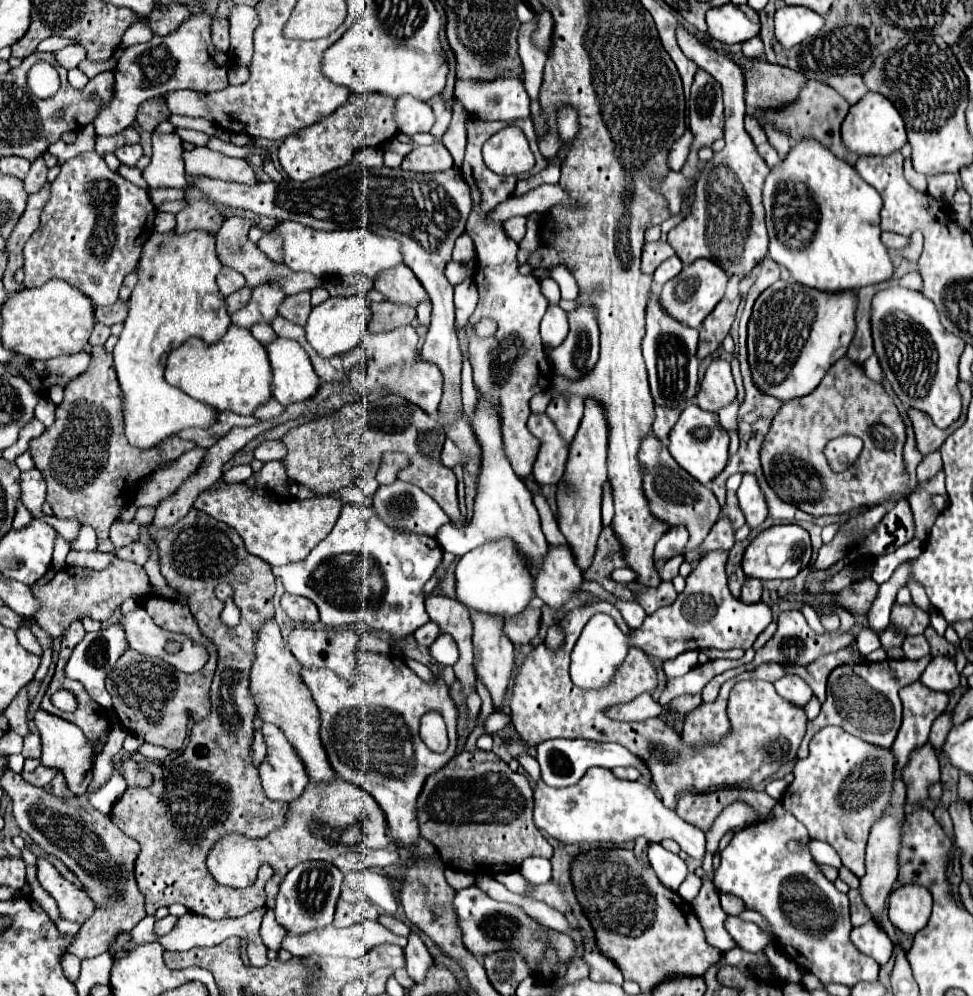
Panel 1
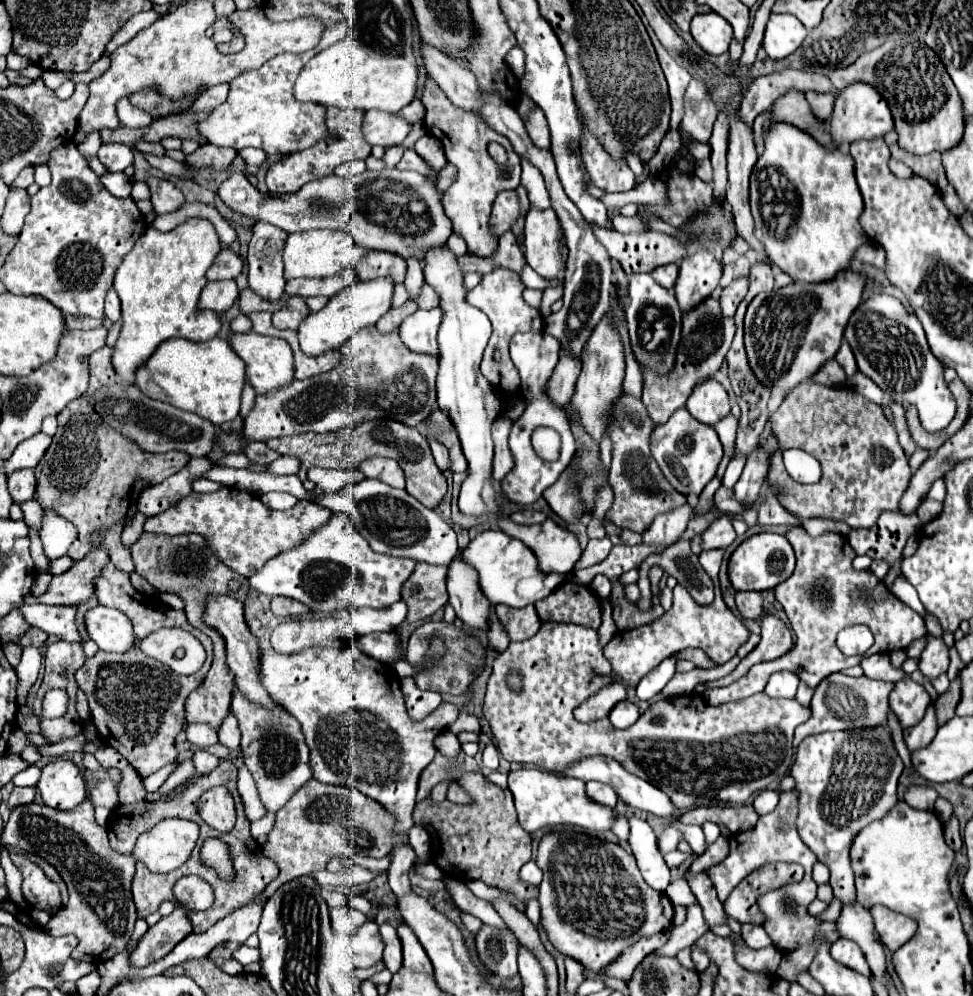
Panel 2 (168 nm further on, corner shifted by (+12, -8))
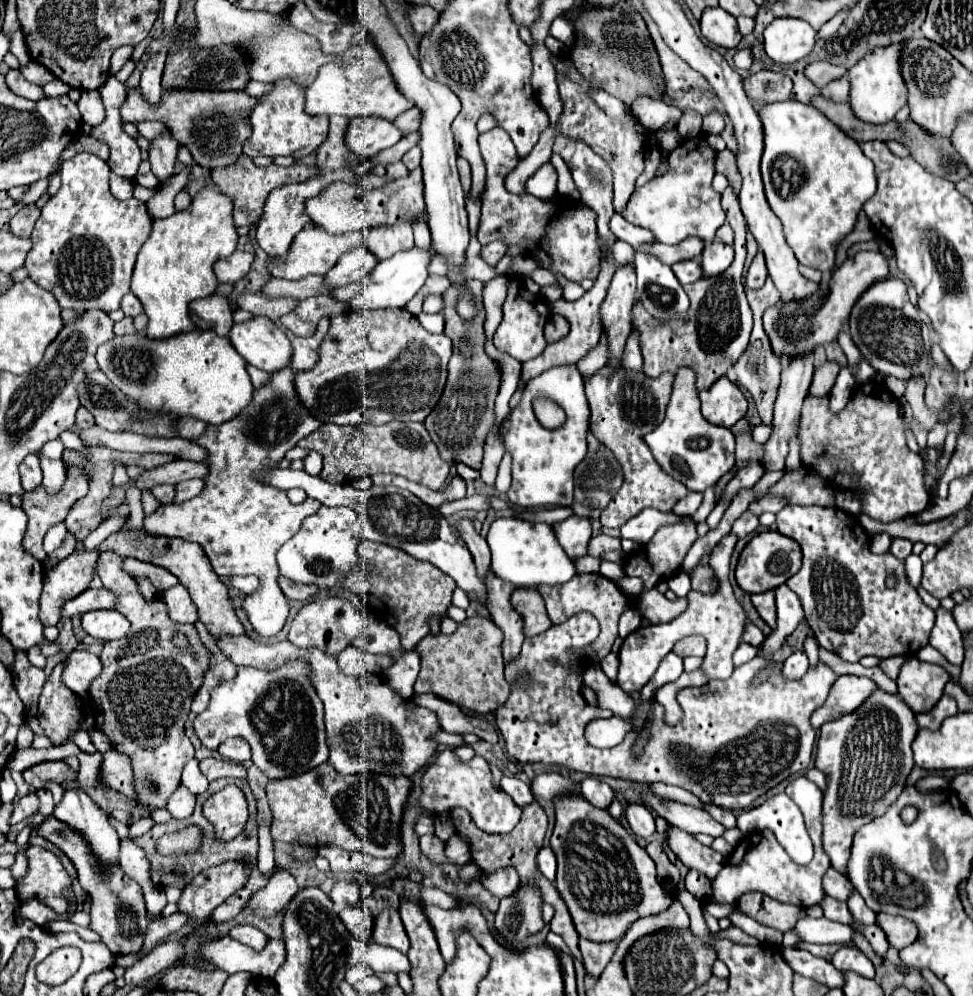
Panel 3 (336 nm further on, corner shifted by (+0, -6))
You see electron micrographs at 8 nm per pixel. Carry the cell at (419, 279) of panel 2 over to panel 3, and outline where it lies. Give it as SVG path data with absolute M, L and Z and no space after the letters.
M416 222L414 226L414 238L416 238L416 246L418 248L428 248L430 246L430 232L428 232L428 226L426 222Z

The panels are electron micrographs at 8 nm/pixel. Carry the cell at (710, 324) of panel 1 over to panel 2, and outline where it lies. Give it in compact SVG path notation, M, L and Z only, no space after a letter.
M738 278L720 292L720 304L722 304L724 316L734 316L738 304L744 300L744 296L748 292L748 286L750 286L748 278Z

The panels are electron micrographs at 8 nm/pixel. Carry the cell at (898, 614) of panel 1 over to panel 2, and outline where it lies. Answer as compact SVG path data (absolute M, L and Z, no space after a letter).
M794 526L784 536L788 538L788 542L796 552L796 568L788 580L780 582L774 588L774 594L776 600L784 606L792 628L796 628L798 642L784 656L752 666L748 674L744 674L740 680L732 682L730 686L708 688L704 694L708 704L712 706L730 700L742 700L746 696L762 692L766 688L770 674L778 670L792 670L810 688L816 688L822 678L860 664L862 656L846 658L836 646L836 634L842 628L854 624L866 624L876 640L874 646L864 656L872 656L876 652L888 654L894 650L906 650L912 640L926 636L924 618L918 612L914 612L910 606L900 602L886 588L886 584L878 580L870 570L858 572L852 568L852 560L856 558L856 552L848 544L846 536L836 532L824 532L818 538L812 538L802 526Z

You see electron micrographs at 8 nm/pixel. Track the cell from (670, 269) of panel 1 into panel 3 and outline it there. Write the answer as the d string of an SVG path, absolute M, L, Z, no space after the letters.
M696 260L676 262L676 264L672 266L672 270L674 270L674 274L676 274L676 278L680 280L682 286L692 284L692 282L696 282L696 280L702 278L702 268L700 268L700 262L696 262Z

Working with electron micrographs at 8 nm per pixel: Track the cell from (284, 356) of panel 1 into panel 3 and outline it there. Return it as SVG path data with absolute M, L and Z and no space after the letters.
M264 316L234 324L230 330L230 340L248 364L266 370L268 374L286 368L292 360L292 344L288 336Z

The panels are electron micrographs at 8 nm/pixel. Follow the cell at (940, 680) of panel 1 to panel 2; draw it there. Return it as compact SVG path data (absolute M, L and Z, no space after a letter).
M926 634L928 644L920 654L920 670L928 680L934 680L942 672L948 670L948 646L944 644L942 638L934 638L932 634Z

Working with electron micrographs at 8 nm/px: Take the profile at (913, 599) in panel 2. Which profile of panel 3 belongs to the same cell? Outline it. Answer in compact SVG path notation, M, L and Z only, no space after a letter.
M910 554L910 556L904 560L904 564L906 564L906 578L908 578L908 582L910 582L914 588L918 588L918 586L920 586L920 580L922 580L922 560L920 560L920 556Z

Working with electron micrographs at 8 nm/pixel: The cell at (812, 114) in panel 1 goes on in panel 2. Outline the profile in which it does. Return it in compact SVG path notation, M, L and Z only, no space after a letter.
M806 92L806 100L812 106L812 112L820 118L820 120L830 120L832 116L832 108L834 108L834 96L830 92L826 94L818 94L818 92Z

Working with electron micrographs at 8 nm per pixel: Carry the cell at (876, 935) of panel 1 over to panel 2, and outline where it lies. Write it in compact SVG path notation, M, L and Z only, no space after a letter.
M840 938L838 942L834 942L834 944L830 946L830 956L832 956L836 962L852 968L854 972L864 974L864 976L870 976L868 962L866 962L862 950L860 950L852 940Z

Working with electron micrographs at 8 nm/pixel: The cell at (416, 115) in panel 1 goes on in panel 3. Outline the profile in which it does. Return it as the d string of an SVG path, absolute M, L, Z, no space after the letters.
M378 116L352 118L346 132L348 148L362 158L372 158L380 150L394 146L400 138L402 132L394 126L394 122Z

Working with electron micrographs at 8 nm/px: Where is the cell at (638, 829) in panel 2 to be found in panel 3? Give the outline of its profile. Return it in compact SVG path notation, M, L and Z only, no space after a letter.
M628 804L626 806L626 818L630 822L630 828L632 832L638 836L638 838L650 838L654 832L656 832L656 822L654 822L654 816L652 812L642 806L642 804Z

